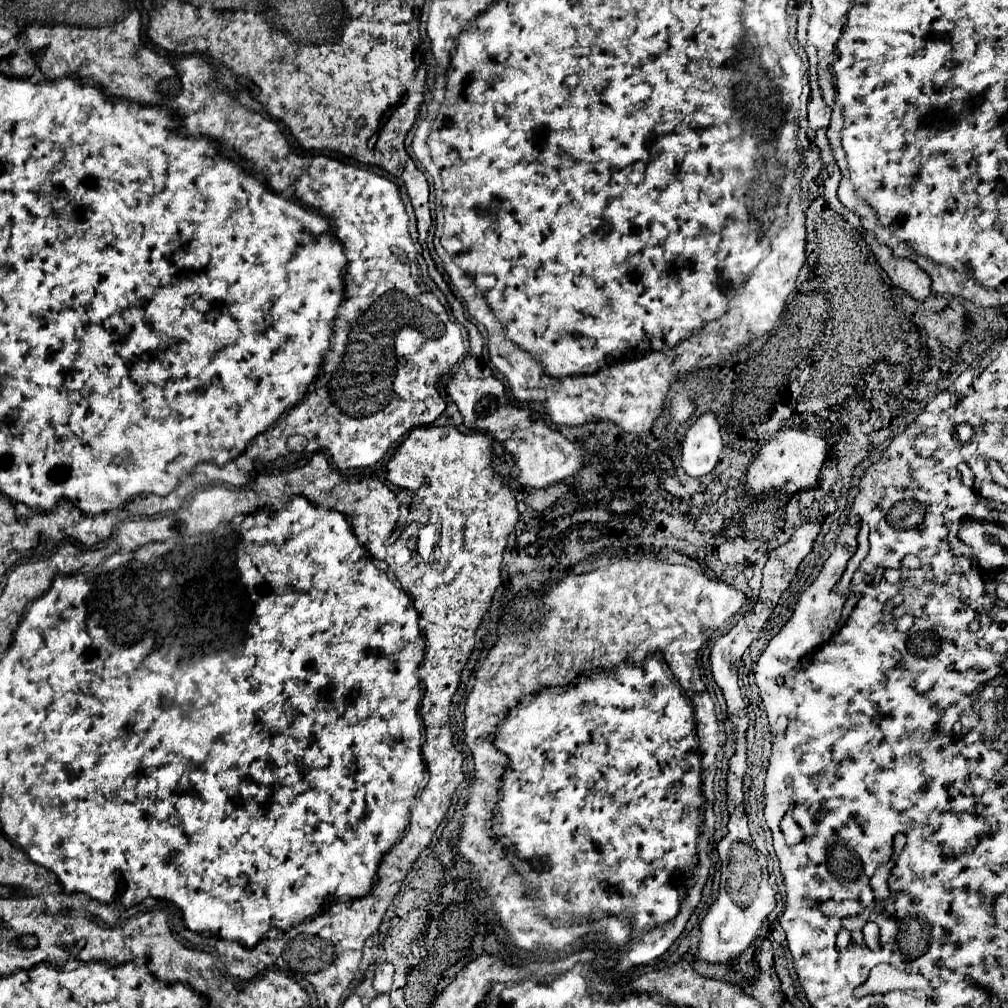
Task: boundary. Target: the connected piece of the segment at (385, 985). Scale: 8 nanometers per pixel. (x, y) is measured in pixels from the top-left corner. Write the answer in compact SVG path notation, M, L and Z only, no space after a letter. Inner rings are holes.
M380 964L374 974L374 988L378 994L386 994L392 988L392 974L394 966L392 964Z

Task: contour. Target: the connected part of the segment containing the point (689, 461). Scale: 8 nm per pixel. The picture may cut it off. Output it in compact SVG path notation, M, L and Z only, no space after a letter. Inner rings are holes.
M704 414L687 430L682 442L681 466L692 478L706 476L718 464L722 436L714 414Z

